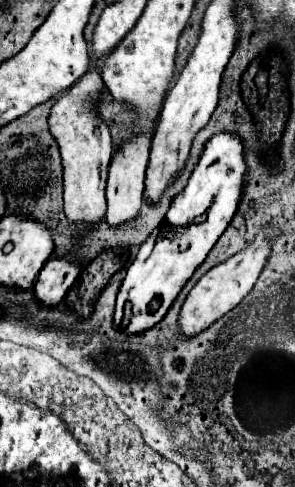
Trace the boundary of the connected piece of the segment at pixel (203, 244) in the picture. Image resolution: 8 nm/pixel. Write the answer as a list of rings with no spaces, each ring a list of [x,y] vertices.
[[[232,133],[214,135],[206,143],[200,163],[196,165],[186,189],[174,199],[170,211],[166,213],[164,227],[156,229],[148,237],[134,263],[128,267],[116,299],[114,329],[124,329],[126,335],[140,335],[164,319],[182,287],[206,259],[234,217],[242,195],[244,175],[246,163],[242,139]]]

